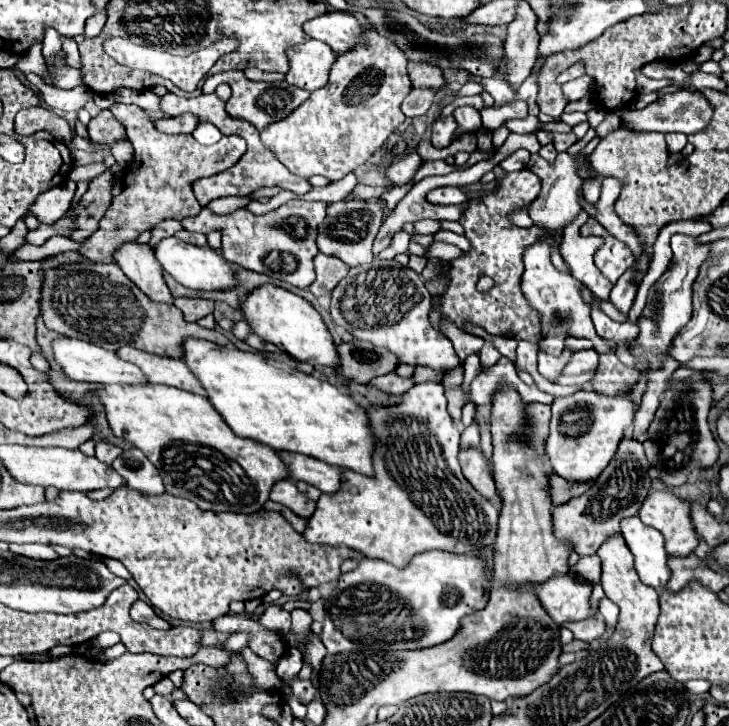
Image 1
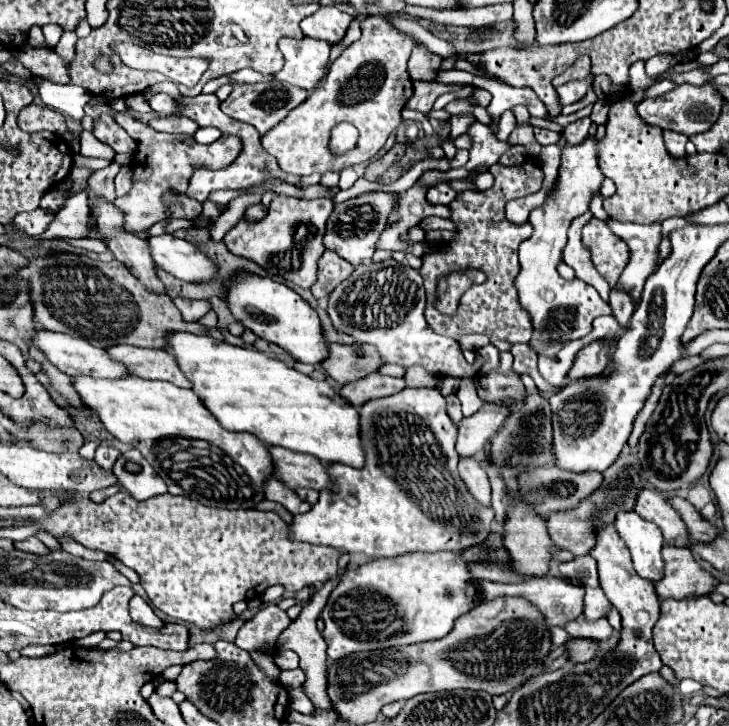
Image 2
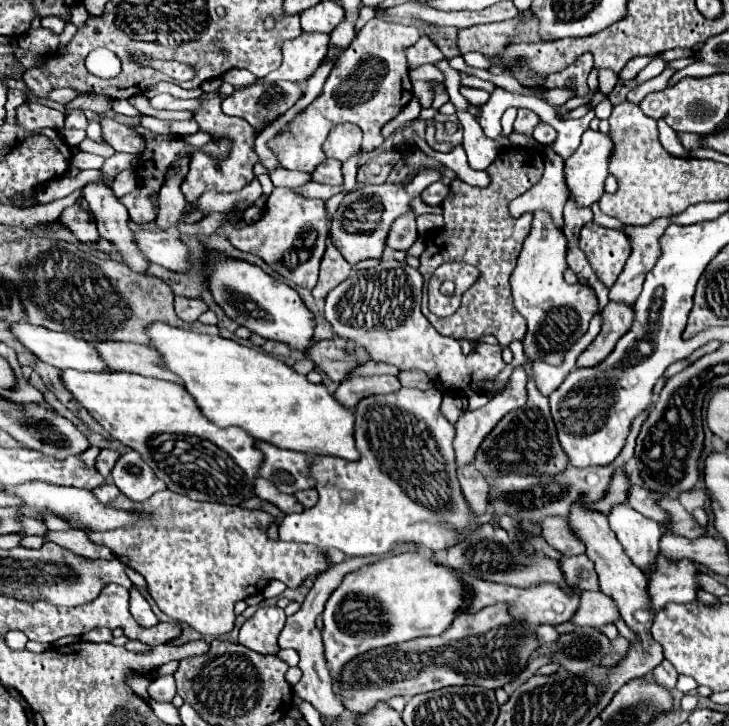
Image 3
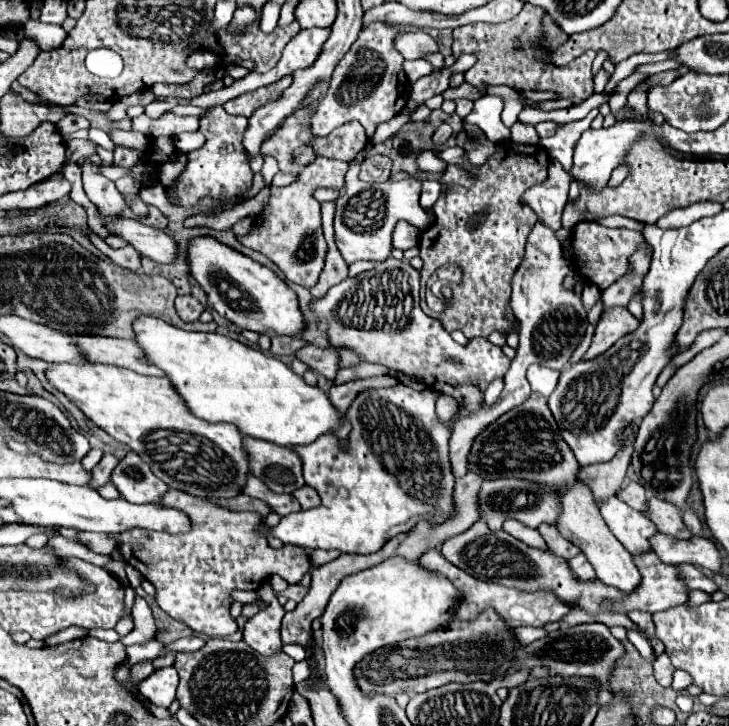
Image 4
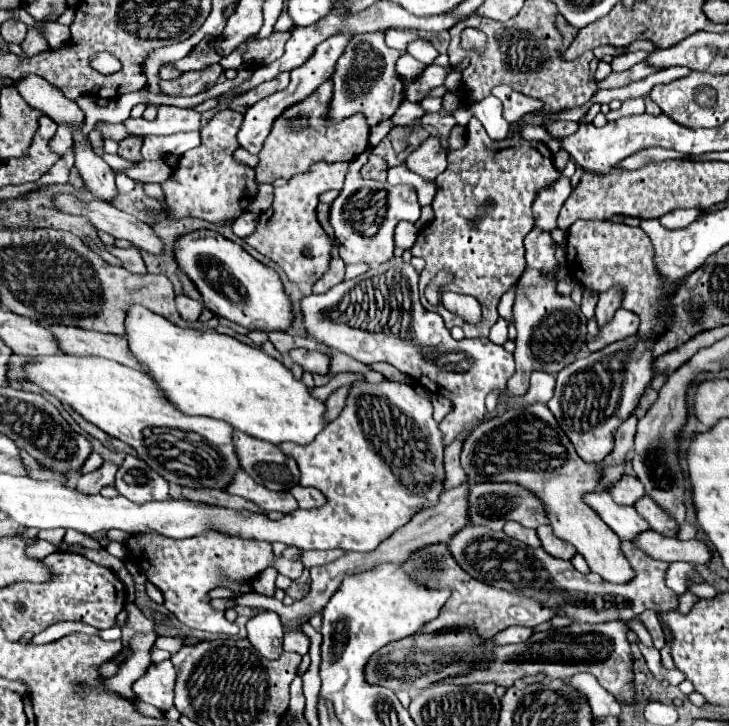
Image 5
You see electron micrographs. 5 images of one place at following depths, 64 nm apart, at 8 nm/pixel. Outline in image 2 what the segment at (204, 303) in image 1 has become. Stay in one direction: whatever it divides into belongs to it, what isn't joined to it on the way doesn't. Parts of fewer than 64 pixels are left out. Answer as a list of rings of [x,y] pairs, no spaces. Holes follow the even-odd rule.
[[[174,298],[174,304],[176,304],[176,308],[180,310],[180,314],[182,314],[182,318],[184,318],[186,322],[198,322],[198,318],[202,318],[202,316],[210,310],[208,300]]]

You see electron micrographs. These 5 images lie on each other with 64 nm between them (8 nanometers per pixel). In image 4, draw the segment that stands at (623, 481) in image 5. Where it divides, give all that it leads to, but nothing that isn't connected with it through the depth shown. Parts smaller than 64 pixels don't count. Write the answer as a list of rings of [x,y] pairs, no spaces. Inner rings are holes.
[[[628,482],[618,494],[616,494],[622,502],[626,502],[628,506],[632,506],[634,510],[644,510],[646,508],[646,490],[640,482]]]

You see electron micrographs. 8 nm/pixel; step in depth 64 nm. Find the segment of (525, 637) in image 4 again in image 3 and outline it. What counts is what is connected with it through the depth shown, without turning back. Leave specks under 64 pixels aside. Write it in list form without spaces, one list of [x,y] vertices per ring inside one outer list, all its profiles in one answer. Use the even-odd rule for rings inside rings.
[[[538,626],[536,630],[534,630],[534,636],[538,636],[538,640],[540,642],[556,642],[558,640],[558,632],[554,630],[554,626]]]

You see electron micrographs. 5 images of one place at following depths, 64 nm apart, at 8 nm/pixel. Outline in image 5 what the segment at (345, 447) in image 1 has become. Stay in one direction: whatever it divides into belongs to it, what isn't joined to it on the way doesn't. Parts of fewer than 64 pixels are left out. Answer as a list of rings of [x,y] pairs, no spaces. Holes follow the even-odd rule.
[[[130,304],[124,320],[128,348],[134,358],[148,368],[148,376],[160,388],[164,398],[172,402],[184,414],[198,414],[216,420],[228,422],[234,430],[240,430],[248,436],[280,444],[280,442],[294,442],[294,444],[310,444],[316,434],[324,428],[324,404],[310,396],[310,390],[292,376],[292,372],[266,352],[256,346],[248,346],[238,342],[232,336],[218,334],[216,330],[194,330],[194,328],[180,328],[166,320],[164,316],[140,306]]]

